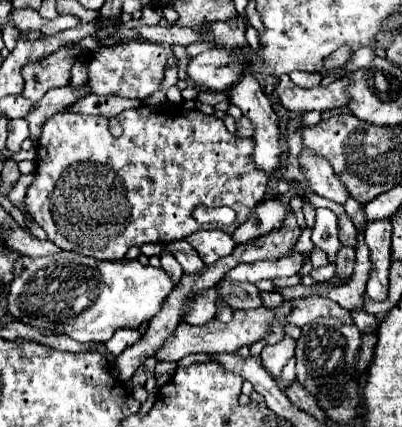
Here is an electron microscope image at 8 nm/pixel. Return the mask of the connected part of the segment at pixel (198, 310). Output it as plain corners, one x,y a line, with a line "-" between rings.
210,288
206,292
196,294
190,304
190,312
186,312
186,316
184,316
184,322
206,324
208,320
216,318
216,304
222,300
224,298
220,296
220,292
216,288

